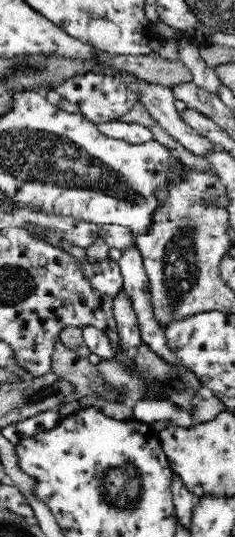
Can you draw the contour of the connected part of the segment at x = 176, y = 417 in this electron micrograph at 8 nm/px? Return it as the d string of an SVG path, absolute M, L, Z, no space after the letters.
M146 395L132 404L134 419L152 424L154 421L171 421L172 425L183 427L194 426L192 414L174 405L165 397Z

